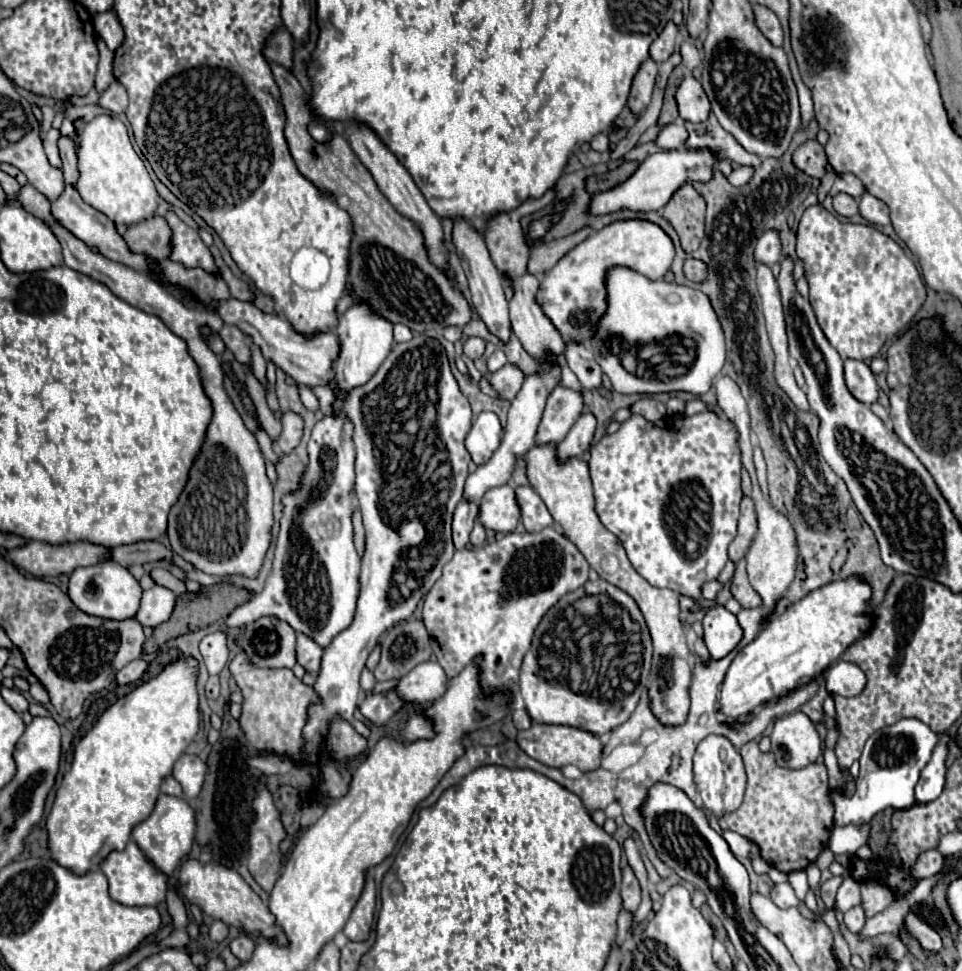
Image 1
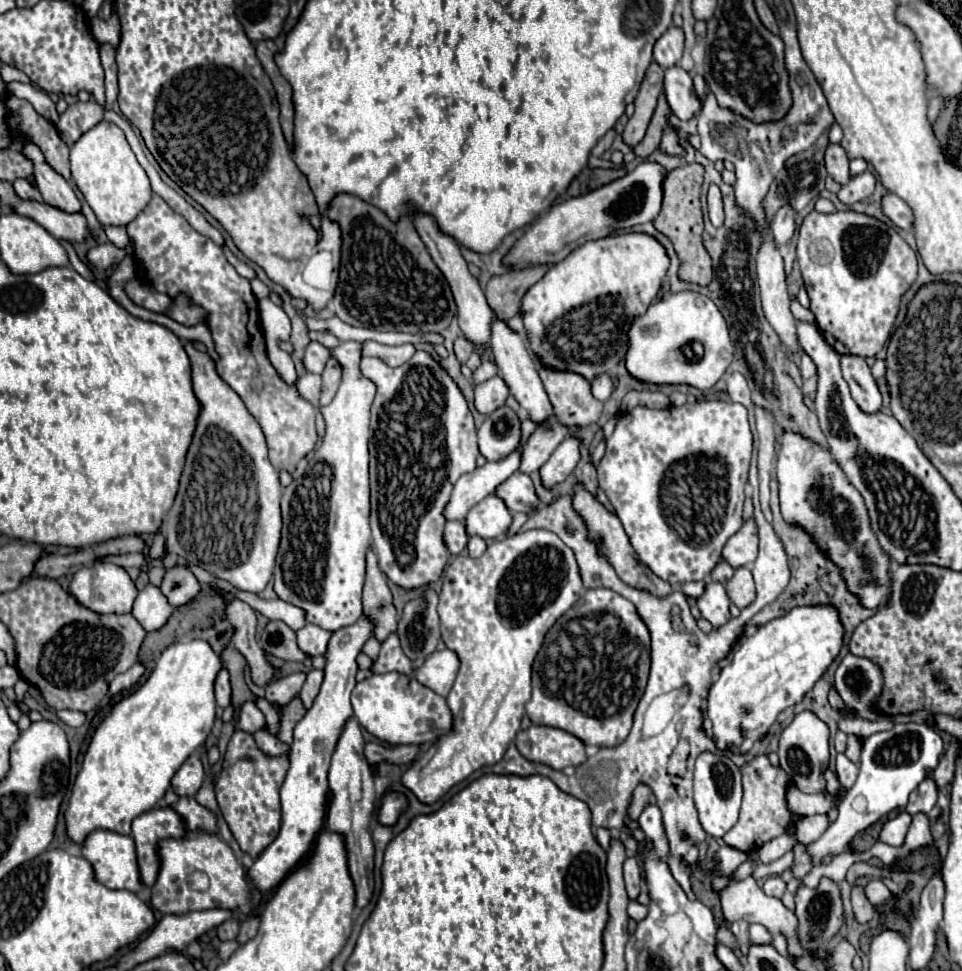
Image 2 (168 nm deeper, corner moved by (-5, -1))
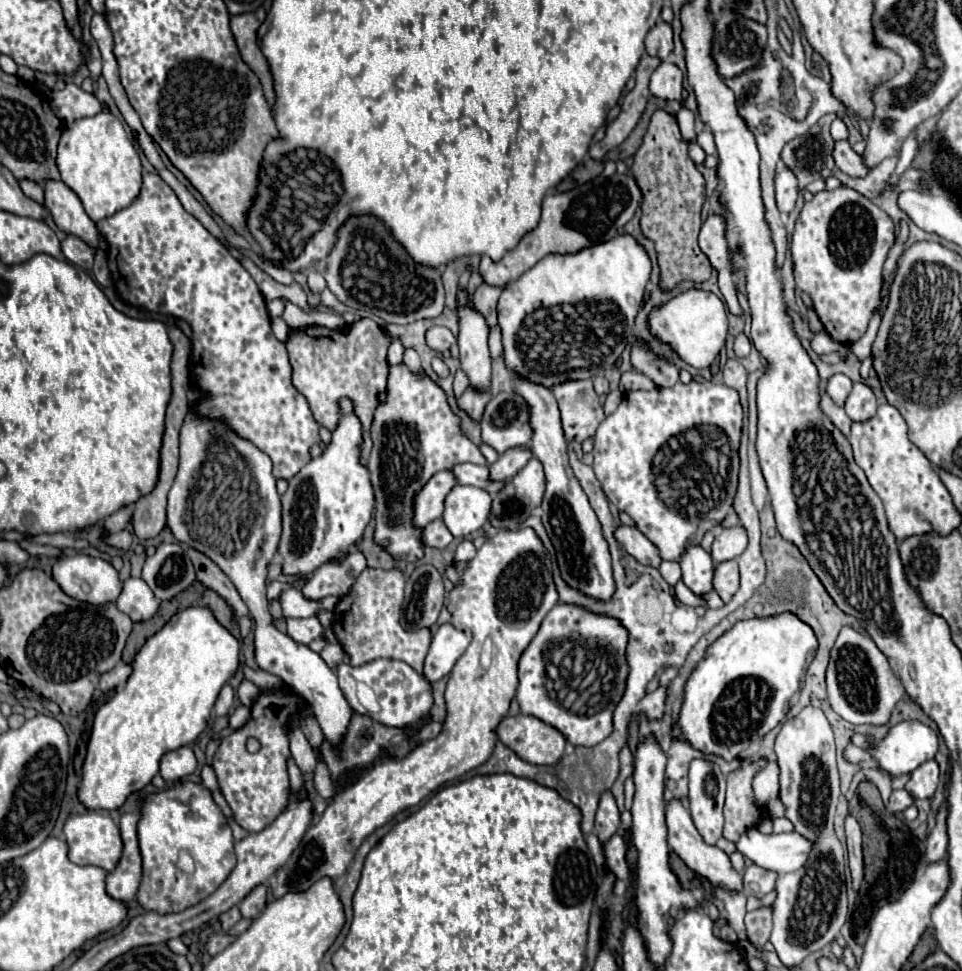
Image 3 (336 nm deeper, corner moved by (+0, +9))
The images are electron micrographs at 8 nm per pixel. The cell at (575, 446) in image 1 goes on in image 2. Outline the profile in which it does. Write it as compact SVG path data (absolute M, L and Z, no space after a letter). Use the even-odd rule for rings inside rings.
M566 438L552 452L548 462L540 468L540 480L544 488L554 488L562 480L566 480L580 460L580 442L576 438Z

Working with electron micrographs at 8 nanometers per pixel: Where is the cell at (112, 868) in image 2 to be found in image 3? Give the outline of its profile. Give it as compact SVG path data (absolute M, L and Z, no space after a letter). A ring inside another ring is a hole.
M85 812L79 816L69 816L65 822L65 840L69 846L69 860L79 866L97 866L107 872L113 872L123 854L123 840L119 826L109 816L109 812Z

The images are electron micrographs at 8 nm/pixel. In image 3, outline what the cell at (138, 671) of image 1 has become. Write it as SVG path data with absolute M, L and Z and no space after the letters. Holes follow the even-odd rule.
M119 662L113 670L109 670L109 672L101 674L99 688L101 688L103 692L113 690L113 688L123 688L123 686L125 686L125 682L127 682L127 678L131 676L131 672L133 672L133 666L131 666L131 664Z

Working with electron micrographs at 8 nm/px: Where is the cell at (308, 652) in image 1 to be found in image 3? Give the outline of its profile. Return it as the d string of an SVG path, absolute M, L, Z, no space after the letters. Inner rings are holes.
M309 616L303 620L289 618L287 620L287 634L299 644L309 644L323 634L323 624L317 616Z

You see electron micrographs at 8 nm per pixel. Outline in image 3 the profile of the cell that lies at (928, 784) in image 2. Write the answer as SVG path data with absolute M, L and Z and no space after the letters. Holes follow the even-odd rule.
M901 788L901 790L895 790L891 794L891 800L887 804L887 810L889 812L901 812L901 810L905 810L911 804L913 804L913 796L905 788Z

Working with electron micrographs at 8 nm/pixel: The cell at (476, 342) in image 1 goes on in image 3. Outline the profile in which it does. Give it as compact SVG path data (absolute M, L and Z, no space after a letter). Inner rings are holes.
M433 326L433 328L427 332L427 344L429 344L433 350L447 352L455 342L457 342L457 340L455 340L455 336L451 334L449 328Z

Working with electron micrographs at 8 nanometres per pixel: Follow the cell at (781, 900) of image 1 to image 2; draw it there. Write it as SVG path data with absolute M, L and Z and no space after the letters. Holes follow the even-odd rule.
M770 876L770 878L764 882L762 890L764 890L768 896L782 898L782 894L784 894L784 890L786 890L786 884L784 884L784 880L782 880L780 876Z

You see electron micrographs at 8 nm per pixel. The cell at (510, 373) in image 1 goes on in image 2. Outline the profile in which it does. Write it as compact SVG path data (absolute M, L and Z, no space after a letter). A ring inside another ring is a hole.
M494 376L474 388L474 406L480 414L490 414L496 408L504 406L510 390L506 388L506 382L500 376Z

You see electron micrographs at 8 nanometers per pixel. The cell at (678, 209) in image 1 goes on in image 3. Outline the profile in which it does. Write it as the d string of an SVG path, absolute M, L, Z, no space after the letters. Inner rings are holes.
M657 110L651 116L645 140L635 152L633 174L641 186L641 192L645 194L641 202L641 230L655 242L661 268L661 286L675 288L681 280L709 280L713 268L697 242L701 228L701 206L705 200L705 182L689 156L687 142L683 140L673 114Z

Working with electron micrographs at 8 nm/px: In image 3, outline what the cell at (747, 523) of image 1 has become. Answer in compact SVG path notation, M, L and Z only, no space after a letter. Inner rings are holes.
M743 526L735 528L723 528L721 534L713 542L711 558L715 562L725 562L741 556L747 548L747 530Z

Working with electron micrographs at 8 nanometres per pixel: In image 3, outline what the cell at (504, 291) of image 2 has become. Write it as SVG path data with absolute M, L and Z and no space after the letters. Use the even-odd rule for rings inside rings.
M483 282L473 294L473 306L487 318L489 326L497 324L497 300L503 290L503 286L489 286Z

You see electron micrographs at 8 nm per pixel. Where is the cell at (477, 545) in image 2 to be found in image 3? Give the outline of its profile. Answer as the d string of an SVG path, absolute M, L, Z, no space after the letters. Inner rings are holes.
M465 538L465 540L459 544L459 548L457 548L457 552L455 552L455 558L457 558L457 560L469 560L469 558L473 558L473 554L475 554L475 546L473 546L471 540Z

